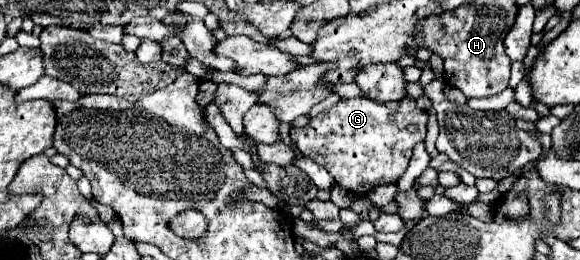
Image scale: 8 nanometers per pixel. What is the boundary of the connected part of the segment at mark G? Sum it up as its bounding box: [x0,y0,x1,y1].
[290,96,428,196]

